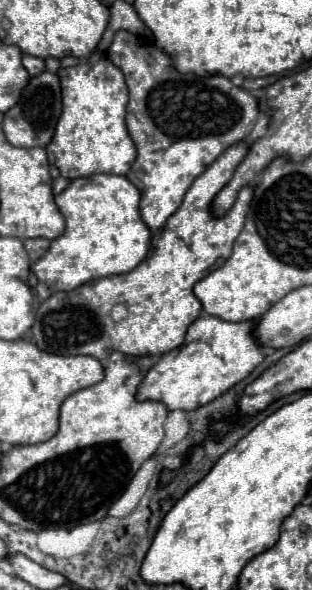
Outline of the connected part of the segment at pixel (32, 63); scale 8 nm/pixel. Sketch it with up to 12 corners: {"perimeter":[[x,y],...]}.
{"perimeter":[[24,55],[22,63],[32,77],[46,69],[44,59]]}

